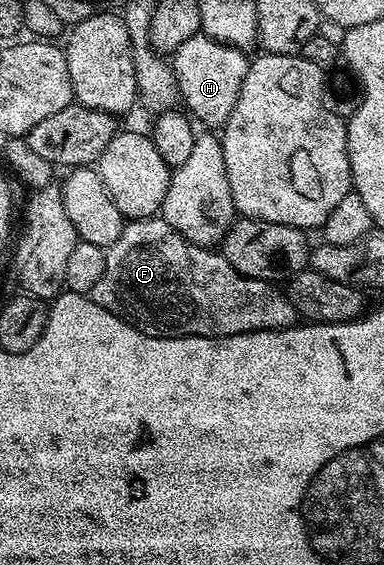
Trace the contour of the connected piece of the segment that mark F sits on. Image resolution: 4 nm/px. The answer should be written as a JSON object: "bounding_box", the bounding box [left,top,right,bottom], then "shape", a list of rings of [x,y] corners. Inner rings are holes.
{"bounding_box":[90,216,297,337],"shape":[[[162,216],[145,217],[142,219],[131,219],[124,224],[121,235],[117,243],[113,243],[111,248],[106,250],[105,275],[97,279],[97,287],[90,291],[91,300],[97,302],[105,311],[113,311],[125,323],[129,323],[137,331],[141,331],[147,337],[228,337],[229,335],[241,335],[242,333],[252,333],[253,331],[265,331],[266,329],[287,329],[290,325],[296,324],[297,314],[293,303],[289,303],[286,292],[282,288],[276,287],[272,282],[262,281],[246,277],[236,271],[228,261],[223,258],[222,252],[205,245],[195,245],[189,239],[182,237],[169,223],[163,220]]]}

